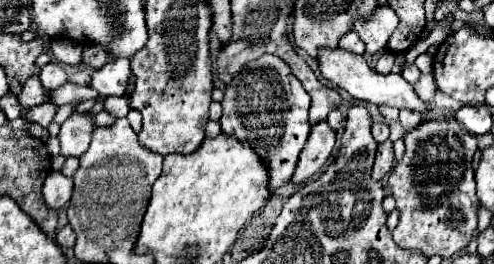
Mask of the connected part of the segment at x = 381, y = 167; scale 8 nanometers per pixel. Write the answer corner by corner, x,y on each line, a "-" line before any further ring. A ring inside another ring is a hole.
386,140
378,146
378,154
376,154
376,162
372,168
372,178
374,180
382,180
394,166
394,150
392,150
392,142

